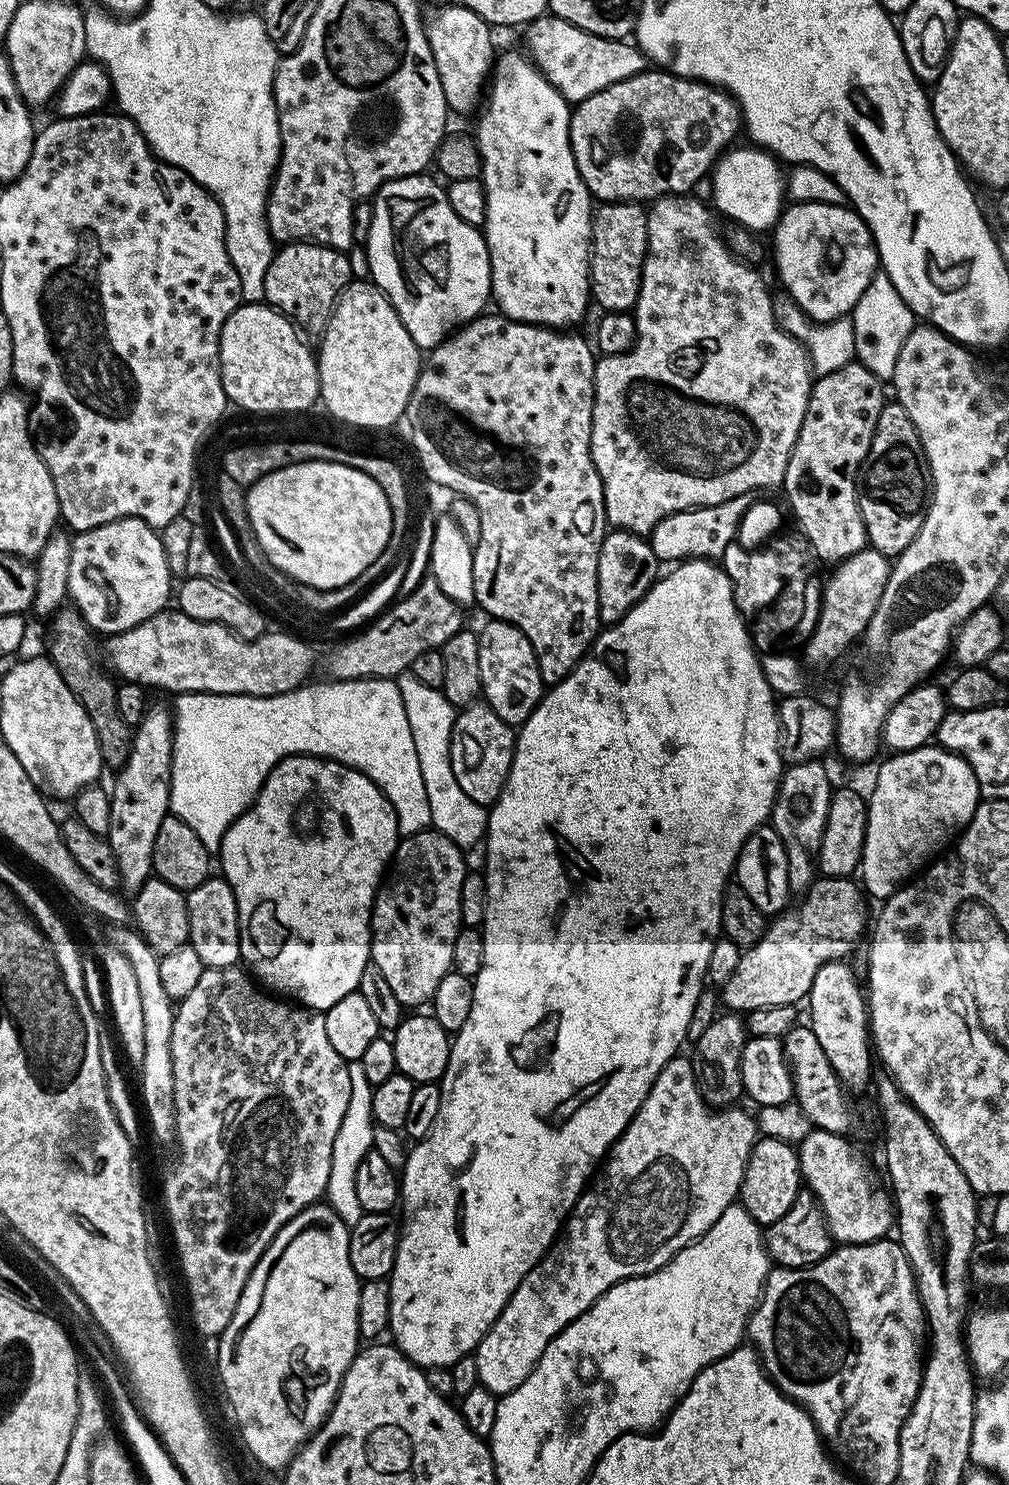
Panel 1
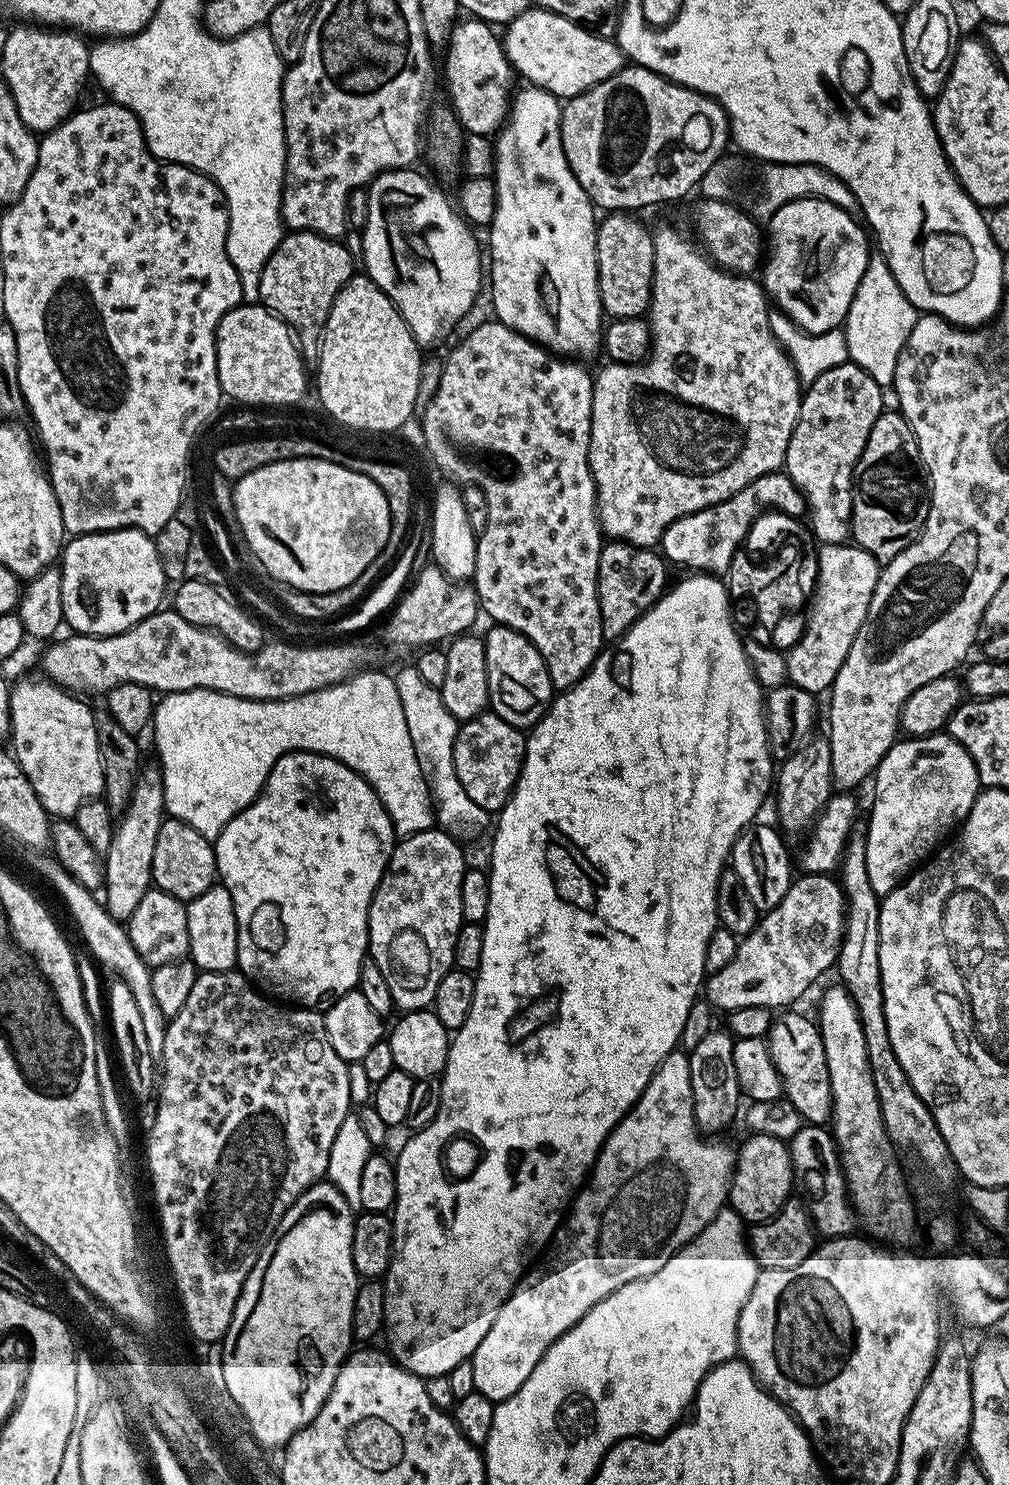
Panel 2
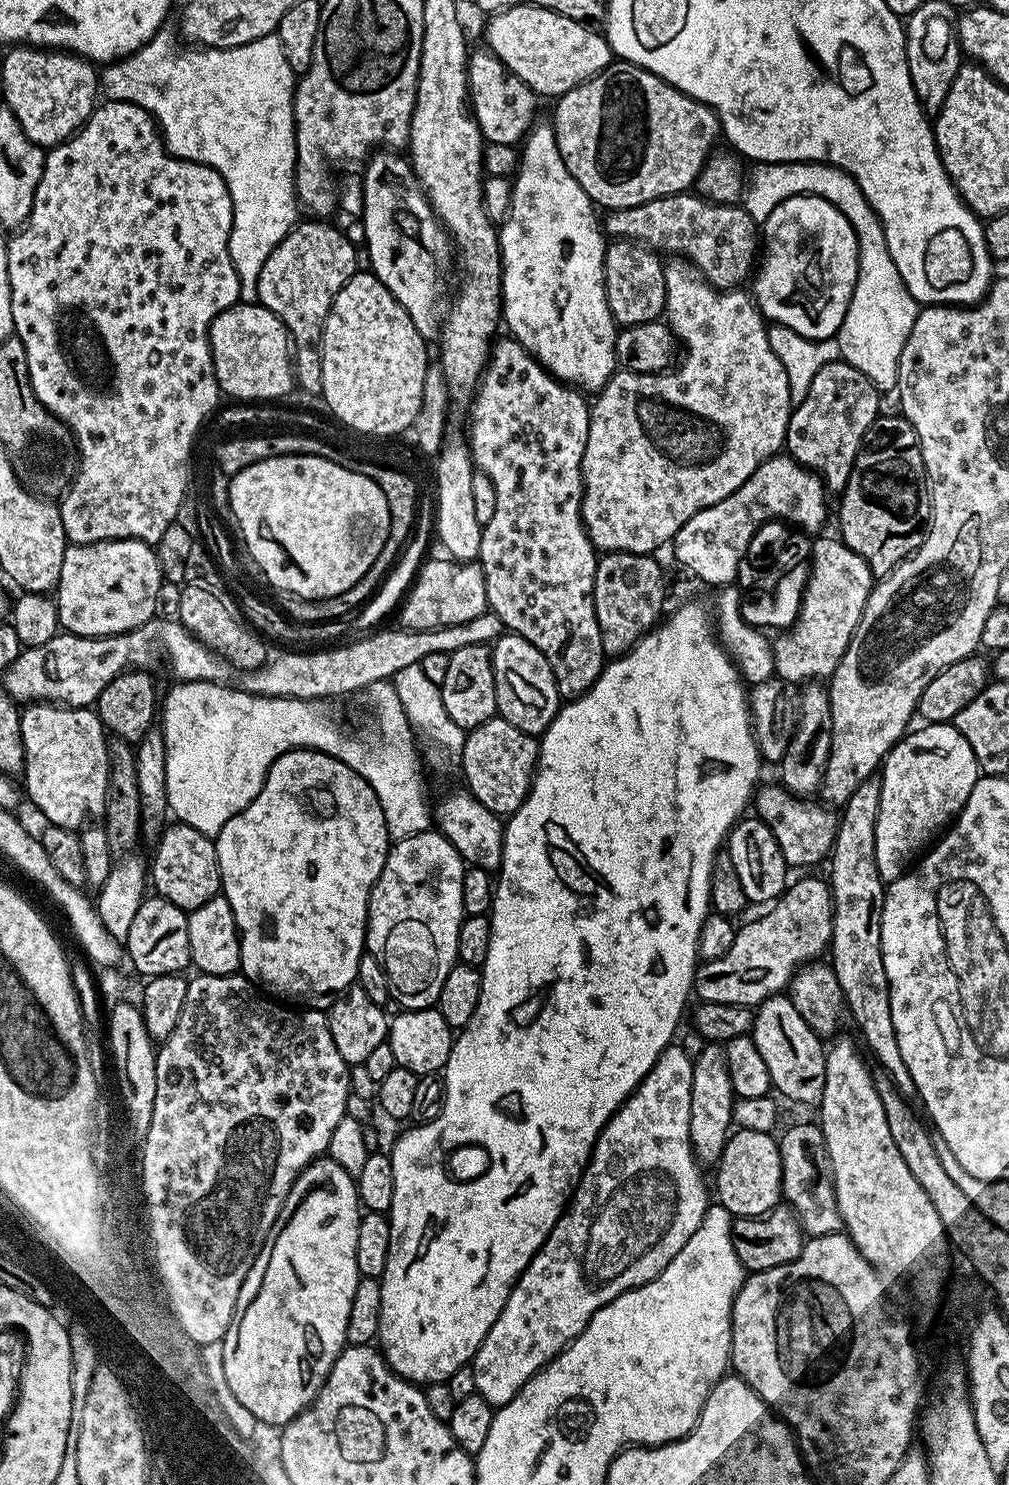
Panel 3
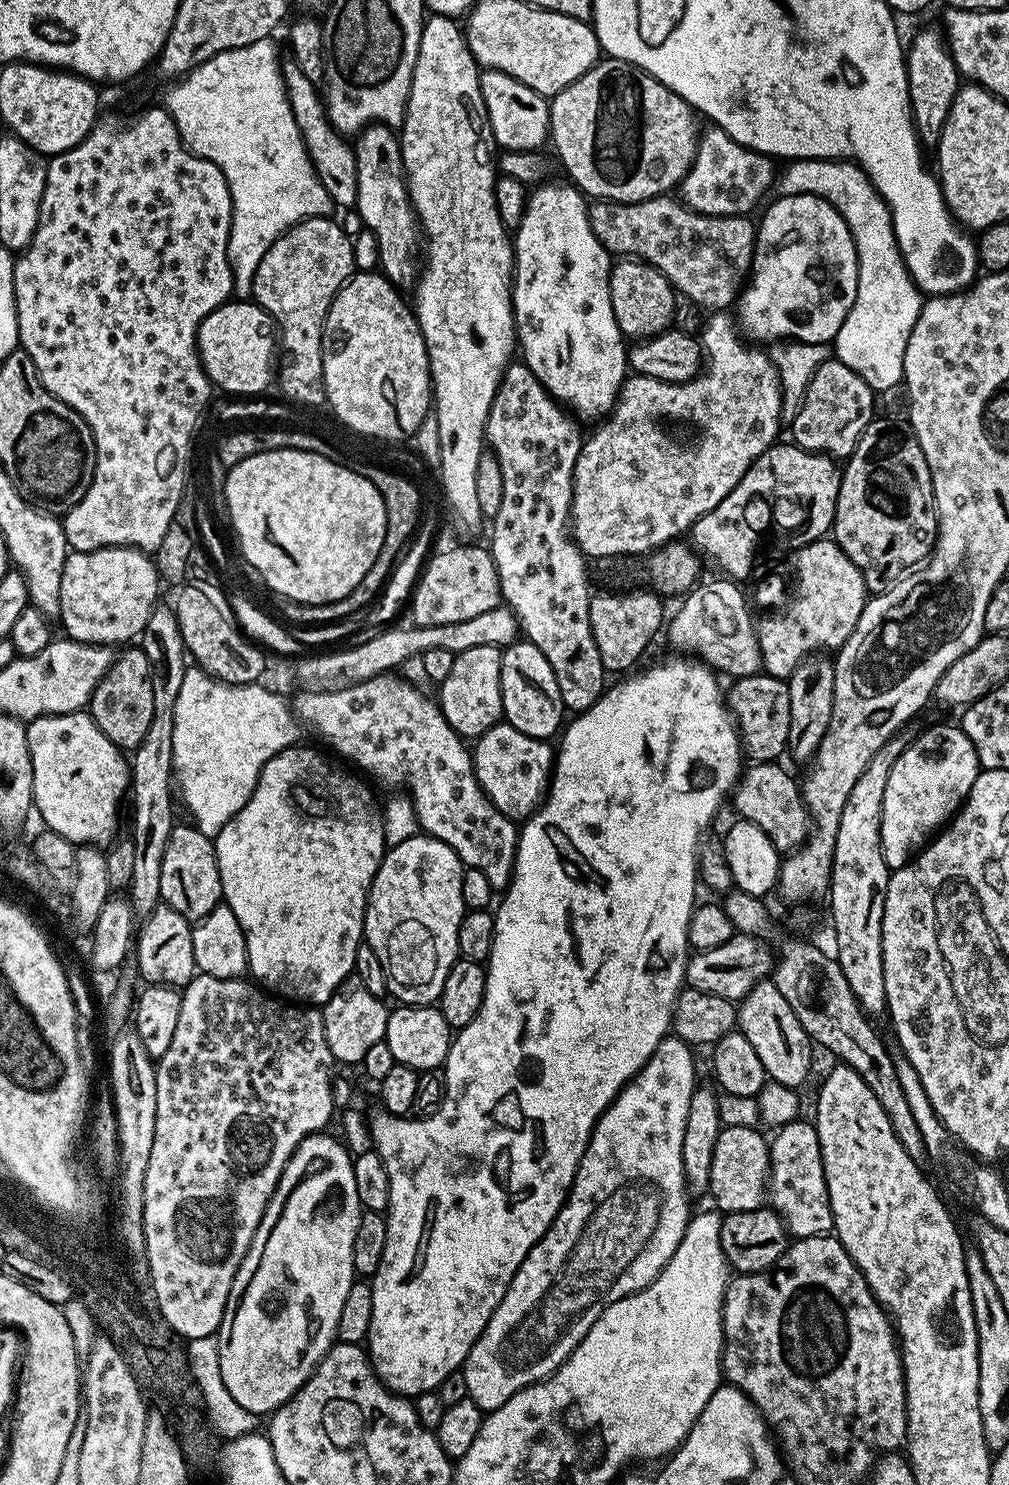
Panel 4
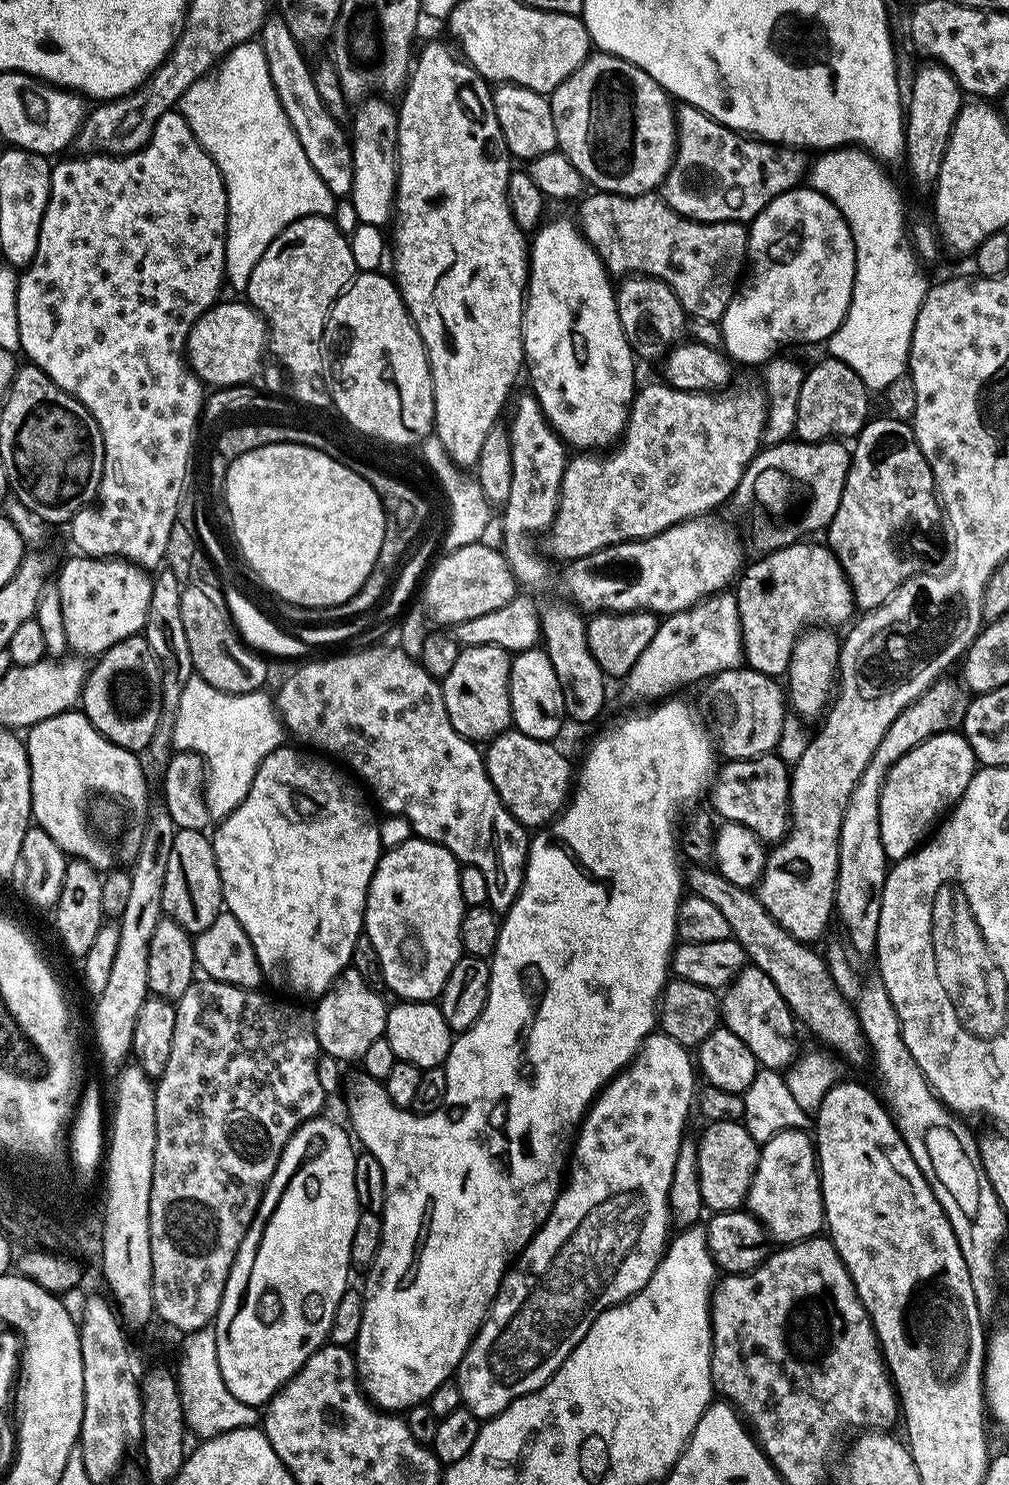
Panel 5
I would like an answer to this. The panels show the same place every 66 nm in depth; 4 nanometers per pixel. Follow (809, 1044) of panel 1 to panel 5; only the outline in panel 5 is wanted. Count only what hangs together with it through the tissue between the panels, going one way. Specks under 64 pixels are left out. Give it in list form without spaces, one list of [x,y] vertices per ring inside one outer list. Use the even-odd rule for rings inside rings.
[[[746,966],[728,985],[722,996],[722,1024],[729,1028],[754,1054],[757,1065],[784,1070],[797,1059],[796,1028],[798,1021],[788,1003],[778,994],[778,986],[758,967]]]

